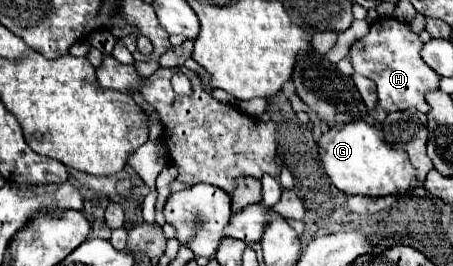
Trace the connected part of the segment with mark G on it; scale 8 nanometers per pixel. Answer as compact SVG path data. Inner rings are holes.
M353 121L347 125L333 125L325 131L317 143L319 159L325 173L333 185L347 195L365 195L365 197L383 197L383 195L401 195L409 193L417 183L415 169L409 163L403 149L395 149L383 143L381 131L365 121Z

